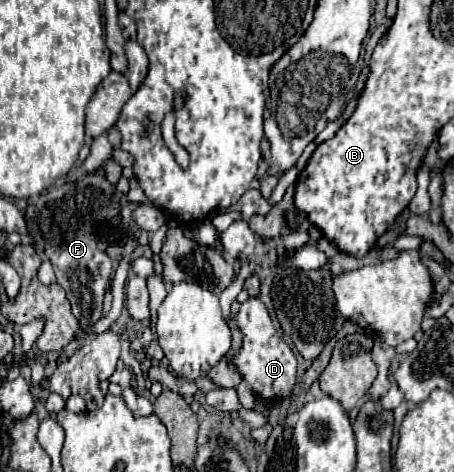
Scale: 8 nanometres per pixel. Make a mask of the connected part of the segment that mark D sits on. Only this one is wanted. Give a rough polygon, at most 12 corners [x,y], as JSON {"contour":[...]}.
{"contour":[[262,301],[236,315],[244,333],[234,357],[256,397],[286,397],[296,357]]}

